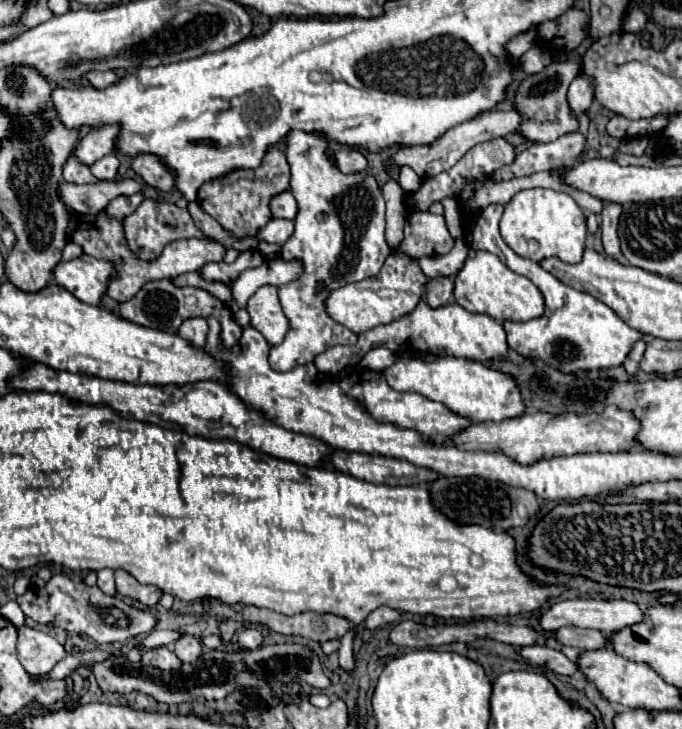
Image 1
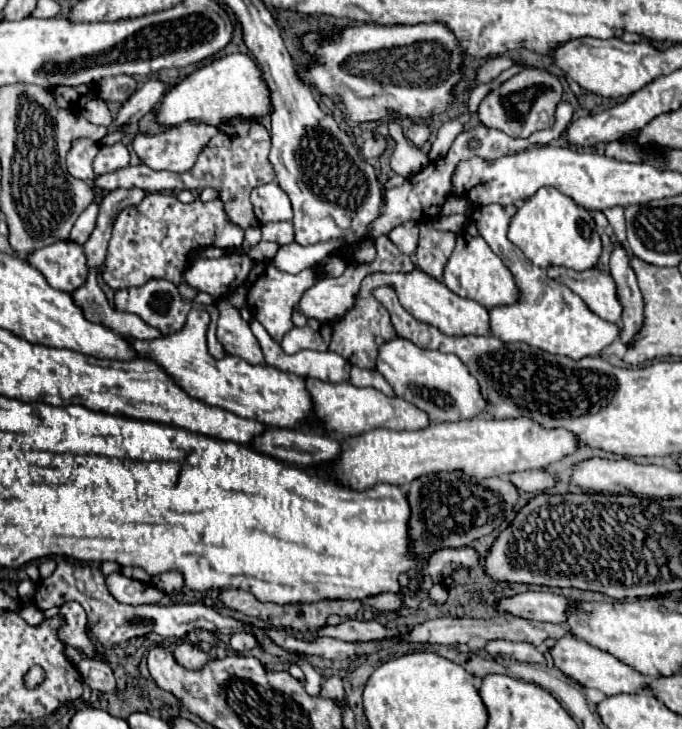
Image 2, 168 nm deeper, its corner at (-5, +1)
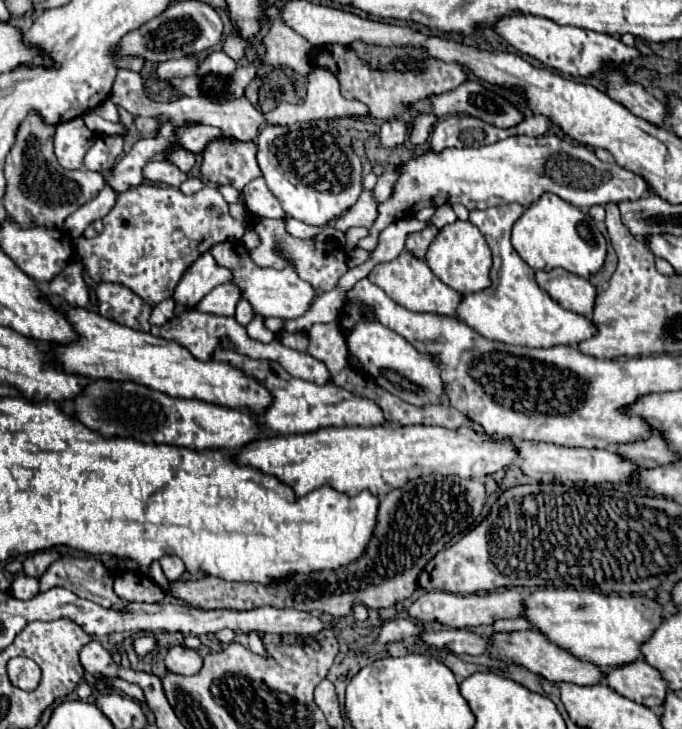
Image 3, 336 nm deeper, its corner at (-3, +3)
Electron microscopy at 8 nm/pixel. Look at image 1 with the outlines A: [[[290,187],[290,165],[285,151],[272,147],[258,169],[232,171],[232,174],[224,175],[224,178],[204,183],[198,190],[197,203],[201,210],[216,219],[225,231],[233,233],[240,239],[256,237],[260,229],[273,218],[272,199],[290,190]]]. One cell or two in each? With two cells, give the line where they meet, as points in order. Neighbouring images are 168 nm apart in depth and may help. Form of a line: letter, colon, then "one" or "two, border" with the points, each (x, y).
A: one

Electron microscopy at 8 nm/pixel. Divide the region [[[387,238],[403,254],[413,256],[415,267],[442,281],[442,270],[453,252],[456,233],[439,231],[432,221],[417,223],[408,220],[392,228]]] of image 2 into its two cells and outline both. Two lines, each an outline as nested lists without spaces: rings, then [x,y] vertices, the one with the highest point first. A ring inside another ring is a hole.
[[[413,220],[402,222],[400,226],[392,228],[387,234],[390,242],[393,242],[401,252],[405,255],[414,255],[417,249],[418,235],[420,231],[420,223]]]
[[[432,221],[420,223],[417,249],[414,250],[415,267],[442,281],[442,270],[445,269],[446,259],[453,252],[456,243],[456,233],[439,231]]]

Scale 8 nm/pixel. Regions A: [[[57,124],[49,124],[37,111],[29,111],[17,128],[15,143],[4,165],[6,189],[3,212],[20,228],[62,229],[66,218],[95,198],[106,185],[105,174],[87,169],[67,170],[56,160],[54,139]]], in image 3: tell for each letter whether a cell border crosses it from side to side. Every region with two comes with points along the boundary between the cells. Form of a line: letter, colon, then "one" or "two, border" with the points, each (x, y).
A: one

